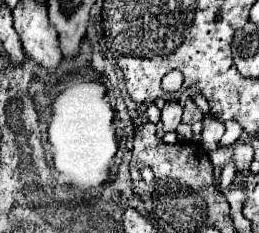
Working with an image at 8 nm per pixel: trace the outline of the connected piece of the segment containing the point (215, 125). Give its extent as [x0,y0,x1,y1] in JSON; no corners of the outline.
[201,114,225,152]

